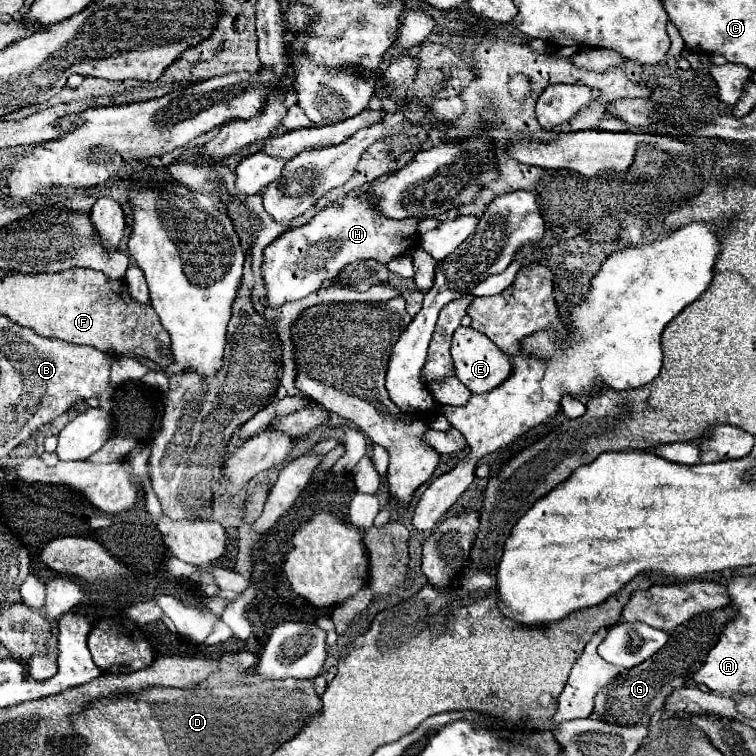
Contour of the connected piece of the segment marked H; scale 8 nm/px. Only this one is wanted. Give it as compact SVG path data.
M369 193L347 195L345 201L325 207L307 225L285 231L265 247L263 277L267 285L267 303L277 307L285 301L303 299L329 285L349 263L361 259L375 259L385 265L391 259L405 255L409 249L413 251L419 247L417 229L419 219L415 217L399 221L381 215L369 201Z

